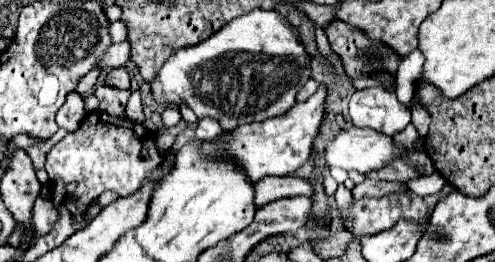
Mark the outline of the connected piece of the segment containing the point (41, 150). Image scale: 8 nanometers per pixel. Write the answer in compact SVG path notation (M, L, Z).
M60 130L50 138L50 140L44 140L40 146L32 146L32 162L34 162L34 168L44 168L44 162L46 162L46 156L48 152L52 150L52 146L56 142L60 142L60 138L63 138L64 134L60 134Z

